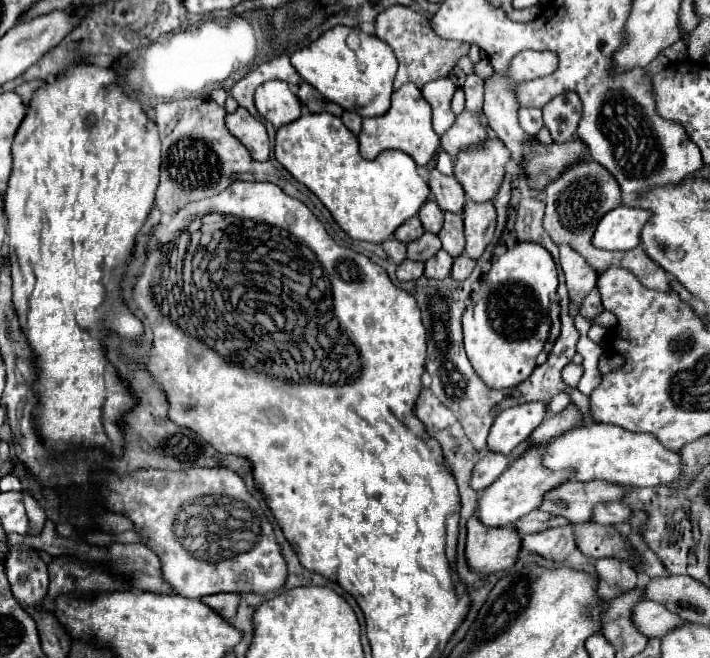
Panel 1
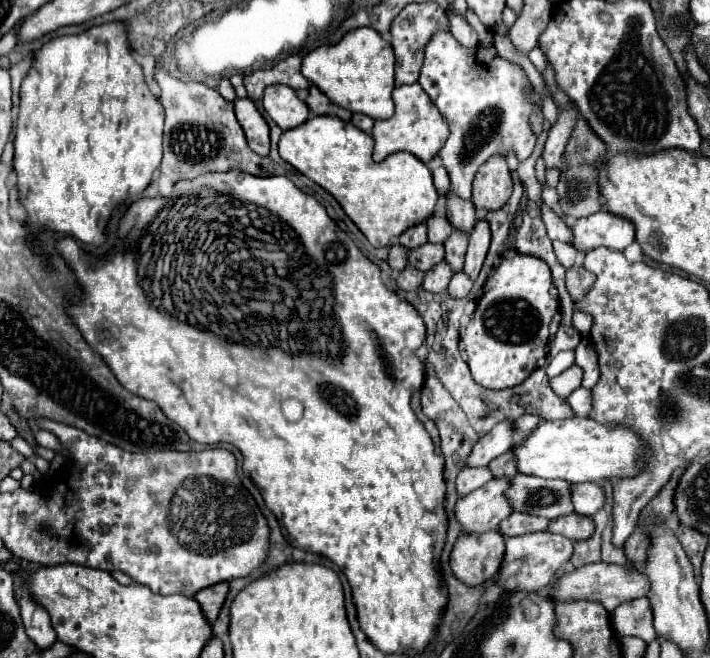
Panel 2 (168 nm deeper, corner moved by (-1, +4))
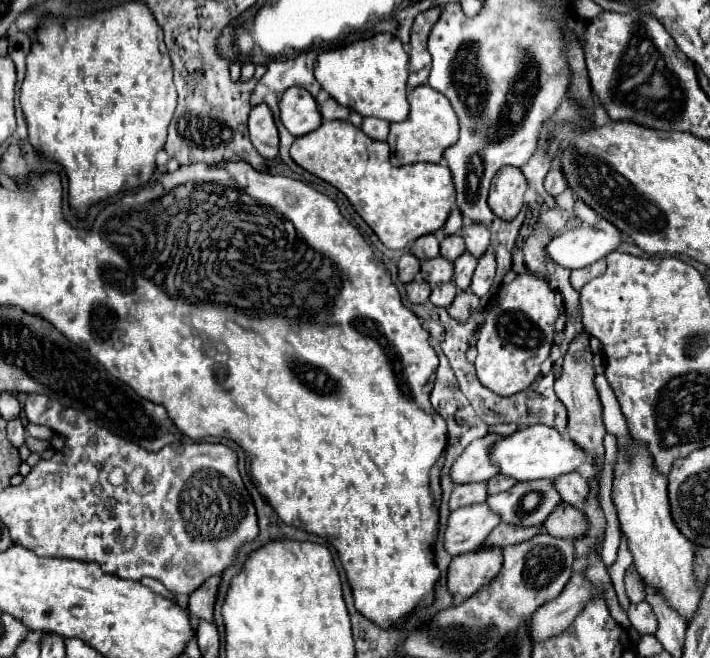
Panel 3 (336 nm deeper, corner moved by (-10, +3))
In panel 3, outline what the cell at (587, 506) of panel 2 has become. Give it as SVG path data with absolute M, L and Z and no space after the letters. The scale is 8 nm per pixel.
M572 471L572 473L564 473L564 475L558 475L554 479L554 489L560 493L562 501L574 505L574 507L580 507L588 495L588 483L586 479Z

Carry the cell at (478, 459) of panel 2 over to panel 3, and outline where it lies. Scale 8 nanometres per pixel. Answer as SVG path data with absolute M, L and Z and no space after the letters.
M490 433L484 439L472 441L452 465L452 471L450 471L452 481L464 485L464 483L488 481L490 477L494 477L498 471L496 467L492 467L492 463L488 463L488 447L492 447L496 439L498 435Z

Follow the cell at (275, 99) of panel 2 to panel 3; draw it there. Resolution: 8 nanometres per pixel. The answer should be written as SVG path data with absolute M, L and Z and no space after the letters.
M292 87L282 95L280 119L294 137L312 133L322 123L322 115L318 111L314 97L308 95L308 91L304 91L300 87Z

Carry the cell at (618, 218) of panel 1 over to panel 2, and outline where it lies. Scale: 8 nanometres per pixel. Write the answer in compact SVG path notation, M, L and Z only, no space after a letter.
M601 210L593 216L581 218L573 226L573 236L573 246L577 250L593 250L605 246L621 252L635 242L635 226L623 216Z

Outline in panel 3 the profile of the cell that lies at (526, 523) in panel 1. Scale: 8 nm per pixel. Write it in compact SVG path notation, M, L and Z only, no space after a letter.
M500 523L498 527L492 529L492 533L486 537L486 541L482 545L484 547L500 547L500 549L504 549L508 545L532 539L538 531L540 531L540 527L528 527L526 529L526 527L512 527L512 525Z

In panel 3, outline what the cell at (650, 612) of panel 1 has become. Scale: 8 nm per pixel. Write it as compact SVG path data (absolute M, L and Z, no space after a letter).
M646 601L630 605L630 609L628 609L628 619L630 619L632 627L636 627L642 635L654 633L656 627L658 627L658 623L656 623L656 615L652 613L652 609L648 607Z

